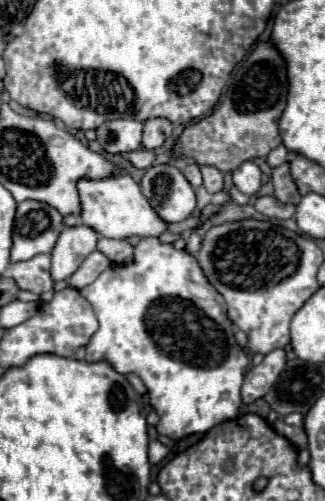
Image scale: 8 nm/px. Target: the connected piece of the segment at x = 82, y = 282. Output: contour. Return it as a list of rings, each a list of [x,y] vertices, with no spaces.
[[[95,250],[95,252],[91,252],[91,254],[87,256],[87,260],[79,266],[79,270],[77,270],[73,276],[67,278],[67,284],[69,284],[71,288],[81,290],[83,286],[91,284],[91,282],[93,282],[105,268],[109,268],[109,266],[111,266],[111,262],[107,260],[107,256],[103,256],[99,250]]]

